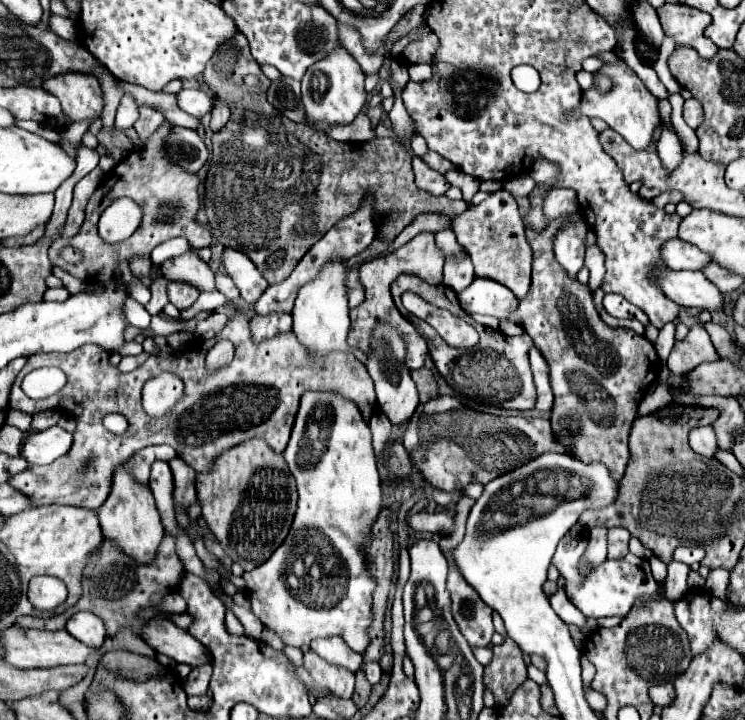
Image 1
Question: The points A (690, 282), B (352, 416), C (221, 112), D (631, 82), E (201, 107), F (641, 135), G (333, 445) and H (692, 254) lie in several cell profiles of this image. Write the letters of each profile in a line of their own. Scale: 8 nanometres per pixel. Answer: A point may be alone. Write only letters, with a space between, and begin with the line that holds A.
A
B G
C
D F
E
H

